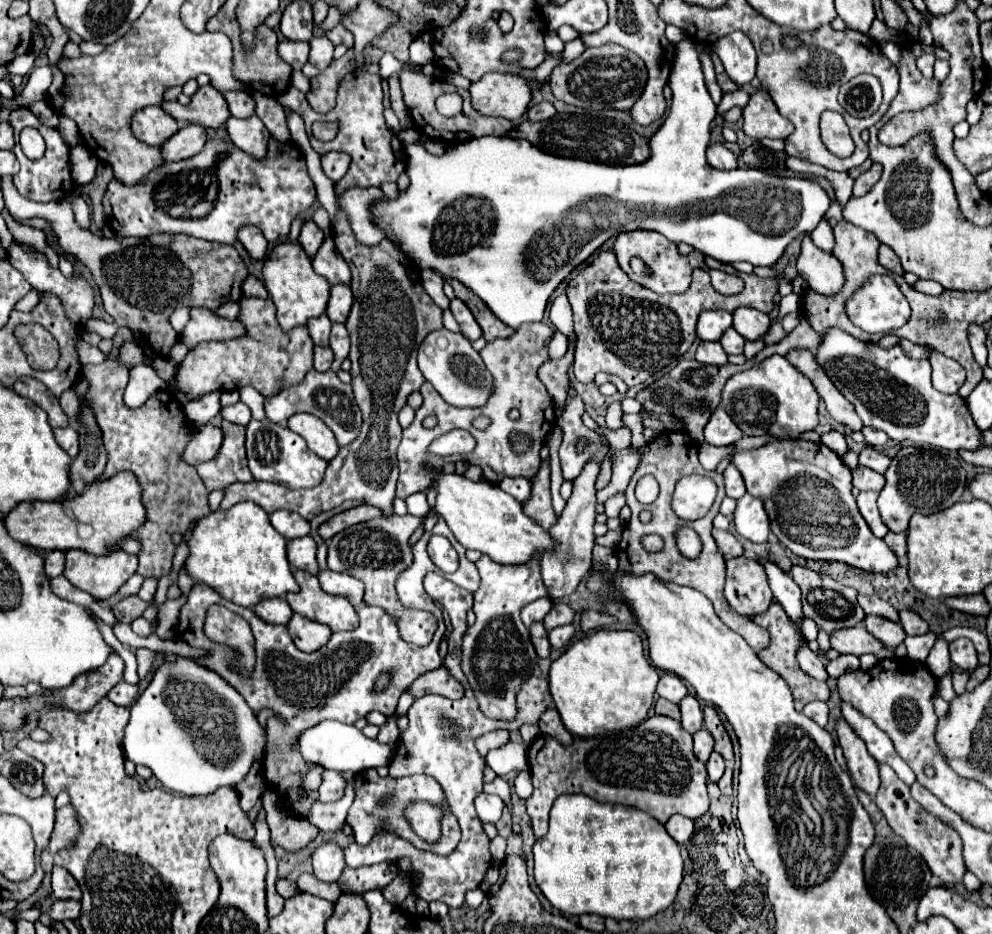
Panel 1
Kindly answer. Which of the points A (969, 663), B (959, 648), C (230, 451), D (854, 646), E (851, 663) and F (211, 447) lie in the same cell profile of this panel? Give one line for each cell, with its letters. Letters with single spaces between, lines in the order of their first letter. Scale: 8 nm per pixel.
A B
C
D
E
F

